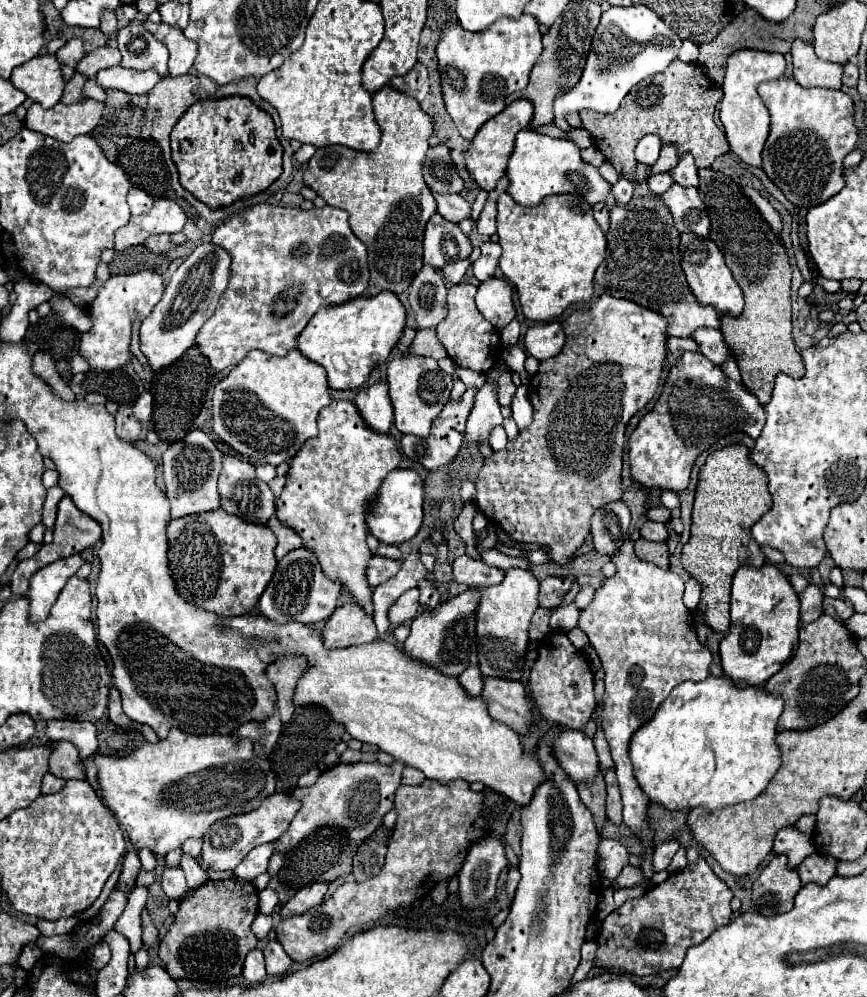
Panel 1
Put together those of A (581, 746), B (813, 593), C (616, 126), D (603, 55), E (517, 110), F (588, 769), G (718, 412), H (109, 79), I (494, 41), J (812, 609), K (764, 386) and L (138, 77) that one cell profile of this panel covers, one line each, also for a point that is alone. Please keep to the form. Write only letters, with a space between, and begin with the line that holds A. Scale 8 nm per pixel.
A F
B J
C
D
E
G
H L
I
K

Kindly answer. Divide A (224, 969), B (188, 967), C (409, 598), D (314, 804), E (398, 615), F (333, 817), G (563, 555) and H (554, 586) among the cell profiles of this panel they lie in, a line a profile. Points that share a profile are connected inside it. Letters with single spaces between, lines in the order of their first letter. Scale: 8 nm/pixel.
A B
C E
D F
G
H

